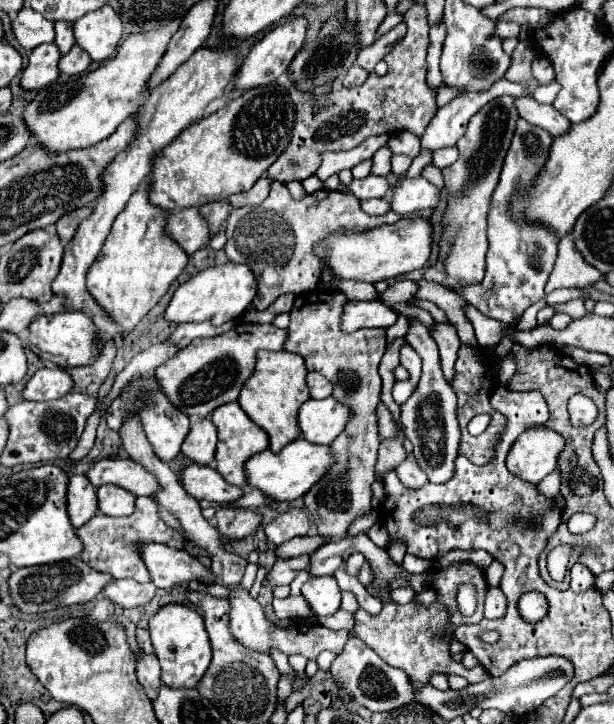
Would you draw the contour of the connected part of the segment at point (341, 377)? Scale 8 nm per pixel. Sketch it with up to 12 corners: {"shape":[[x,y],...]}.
{"shape":[[296,295],[286,351],[354,411],[304,495],[318,533],[370,515],[386,331],[342,333],[346,295]]}

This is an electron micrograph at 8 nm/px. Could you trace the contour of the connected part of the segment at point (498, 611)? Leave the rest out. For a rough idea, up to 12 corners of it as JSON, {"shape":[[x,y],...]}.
{"shape":[[488,587],[484,617],[498,619],[506,613],[502,589]]}

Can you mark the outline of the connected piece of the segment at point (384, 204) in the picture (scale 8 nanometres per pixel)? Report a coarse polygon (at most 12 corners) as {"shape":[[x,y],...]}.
{"shape":[[384,199],[360,201],[368,215],[384,215],[390,211],[390,203]]}

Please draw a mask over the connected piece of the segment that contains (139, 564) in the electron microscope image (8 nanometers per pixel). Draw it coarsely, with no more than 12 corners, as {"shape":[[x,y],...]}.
{"shape":[[138,497],[128,517],[98,513],[76,533],[80,555],[114,579],[151,581],[140,545],[186,549],[160,521],[156,501]]}

